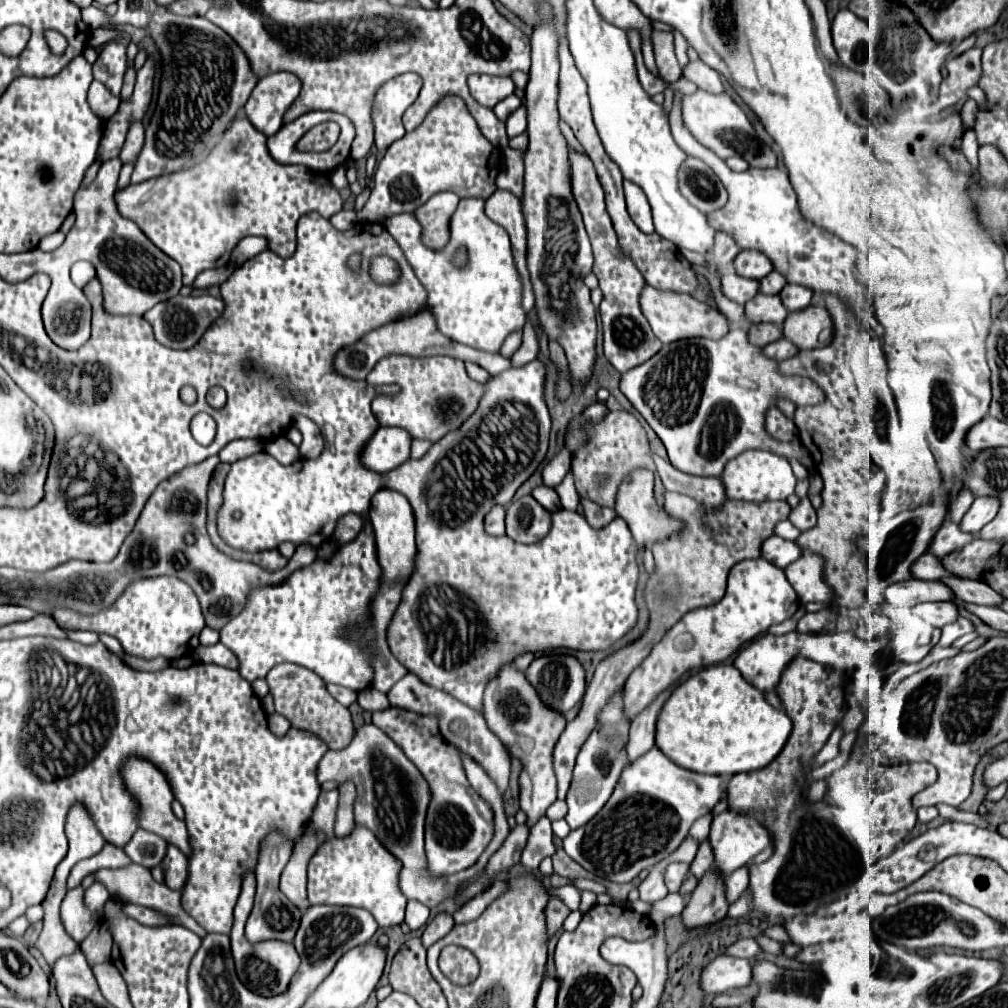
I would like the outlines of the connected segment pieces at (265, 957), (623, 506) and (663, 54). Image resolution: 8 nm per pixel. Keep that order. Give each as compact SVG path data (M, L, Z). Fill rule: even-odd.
M239 895L239 901L235 905L235 923L231 929L231 951L233 951L233 959L235 959L235 969L237 975L241 979L243 985L247 985L249 991L263 995L263 997L271 997L271 995L279 995L287 989L293 973L299 967L299 955L293 947L293 943L285 943L285 941L261 941L261 943L249 943L243 935L245 929L245 917L249 915L247 911L241 911L241 901L249 901L247 895Z
M635 469L621 481L617 497L615 497L615 511L617 511L619 517L623 517L627 521L639 549L643 545L653 545L655 541L669 537L671 533L679 531L679 527L681 527L679 521L667 517L663 507L659 507L655 503L655 497L653 497L653 473L649 469Z
M653 31L651 43L653 43L653 53L655 53L661 79L665 79L667 83L677 81L681 77L681 69L673 49L673 35L667 31Z

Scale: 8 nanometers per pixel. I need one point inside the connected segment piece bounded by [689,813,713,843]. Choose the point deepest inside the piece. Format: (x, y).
(700, 830)

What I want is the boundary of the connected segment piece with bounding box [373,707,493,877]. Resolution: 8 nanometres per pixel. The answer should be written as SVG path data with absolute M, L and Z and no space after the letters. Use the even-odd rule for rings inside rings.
M387 707L373 713L373 725L385 731L409 759L417 765L431 789L431 801L425 819L425 851L433 875L451 875L471 867L493 837L493 811L469 787L461 757L439 733L435 715L421 715L407 709Z

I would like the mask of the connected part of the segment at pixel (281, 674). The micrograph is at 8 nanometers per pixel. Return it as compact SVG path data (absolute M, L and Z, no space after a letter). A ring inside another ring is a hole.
M285 663L285 665L279 665L273 671L269 671L267 683L269 683L269 689L275 699L275 711L279 715L287 717L291 727L301 729L301 731L311 731L329 749L345 749L351 743L351 739L355 735L351 713L345 705L341 705L337 699L333 699L329 695L327 685L319 675L315 675L313 671L309 671L305 667Z

